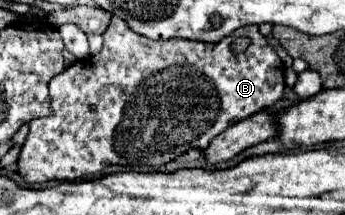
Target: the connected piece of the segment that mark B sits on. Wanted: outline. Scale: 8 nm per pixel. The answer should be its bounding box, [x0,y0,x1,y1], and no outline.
[19,17,285,183]

